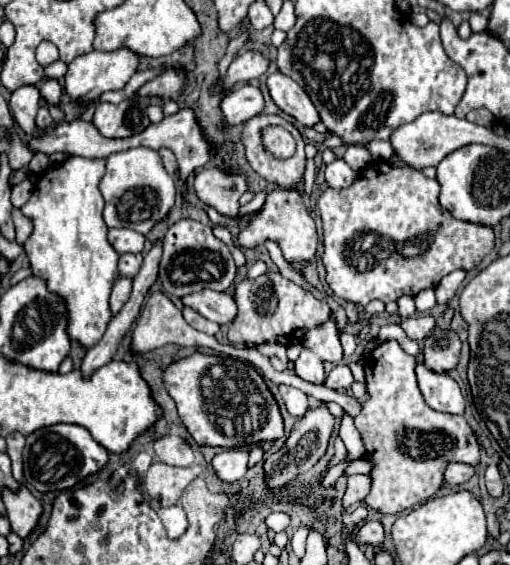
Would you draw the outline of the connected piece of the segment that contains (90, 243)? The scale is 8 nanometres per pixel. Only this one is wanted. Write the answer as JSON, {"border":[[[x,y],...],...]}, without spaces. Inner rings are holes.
{"border":[[[68,158],[64,164],[46,170],[38,178],[30,200],[20,208],[34,224],[24,244],[30,266],[34,274],[46,282],[46,288],[64,300],[68,310],[66,334],[84,350],[98,344],[106,332],[112,318],[108,298],[114,278],[118,276],[118,252],[106,240],[108,228],[102,218],[104,198],[98,190],[104,166],[106,160],[100,158]]]}

